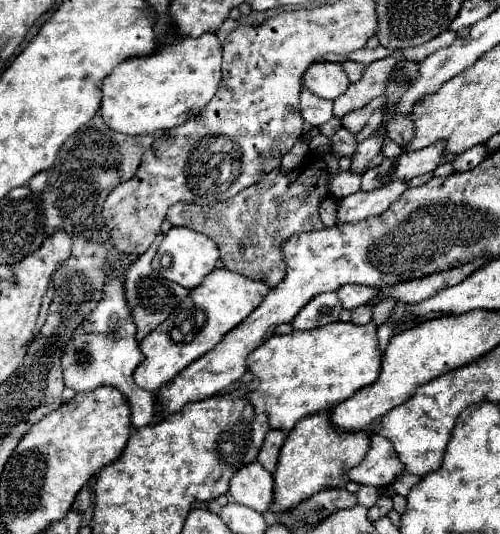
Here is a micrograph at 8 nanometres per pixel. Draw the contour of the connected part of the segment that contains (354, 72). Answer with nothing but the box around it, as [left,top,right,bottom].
[342,61,364,83]

